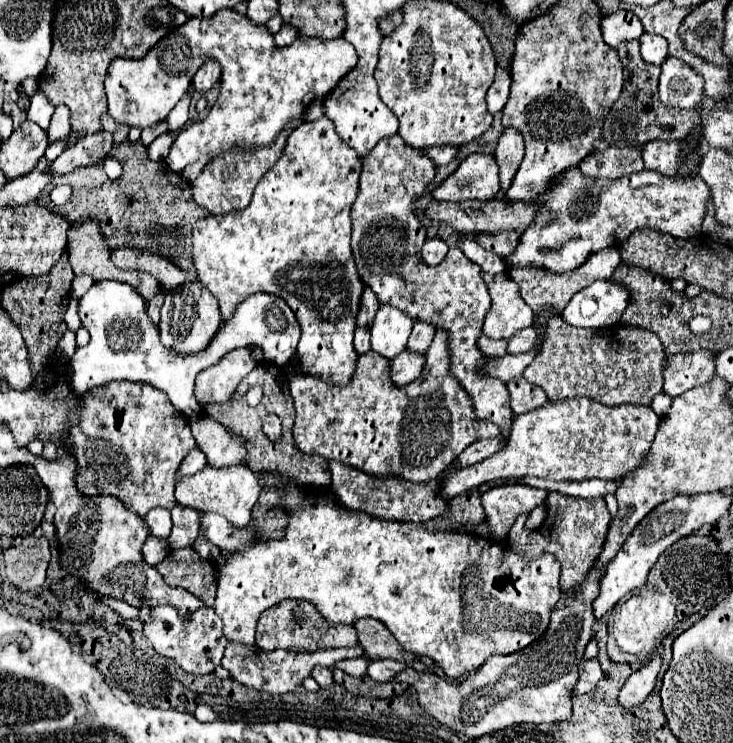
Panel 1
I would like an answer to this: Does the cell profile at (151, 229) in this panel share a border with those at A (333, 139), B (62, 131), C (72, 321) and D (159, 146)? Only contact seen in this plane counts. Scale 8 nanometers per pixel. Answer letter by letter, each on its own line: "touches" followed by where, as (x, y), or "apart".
A: touches (191, 245)
B: apart
C: apart
D: touches (151, 158)

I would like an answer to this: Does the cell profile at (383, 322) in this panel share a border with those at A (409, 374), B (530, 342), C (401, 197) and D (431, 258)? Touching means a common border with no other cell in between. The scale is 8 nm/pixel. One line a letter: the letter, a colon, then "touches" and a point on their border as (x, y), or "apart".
A: touches (398, 354)
B: apart
C: touches (399, 309)
D: apart

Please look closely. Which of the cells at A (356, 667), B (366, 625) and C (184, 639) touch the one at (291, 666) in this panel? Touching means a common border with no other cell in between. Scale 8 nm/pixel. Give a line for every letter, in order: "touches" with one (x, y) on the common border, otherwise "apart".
A: touches (349, 658)
B: touches (363, 649)
C: touches (223, 653)

